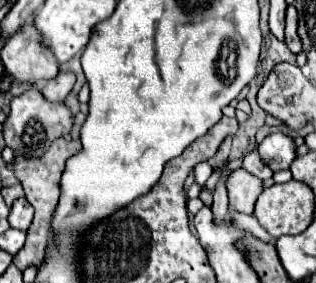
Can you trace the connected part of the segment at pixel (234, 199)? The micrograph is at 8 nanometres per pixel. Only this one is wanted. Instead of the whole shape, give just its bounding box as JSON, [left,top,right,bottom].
[227,168,263,214]

